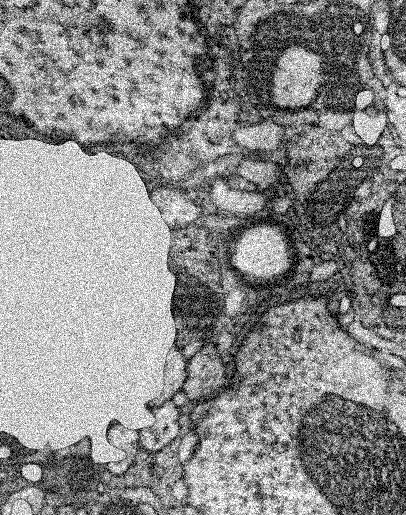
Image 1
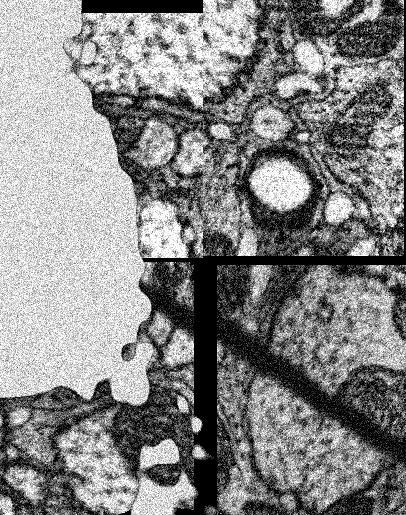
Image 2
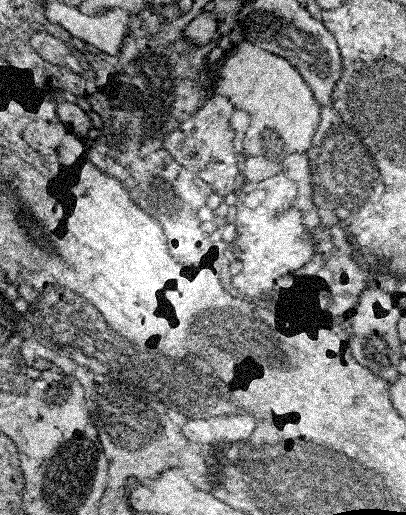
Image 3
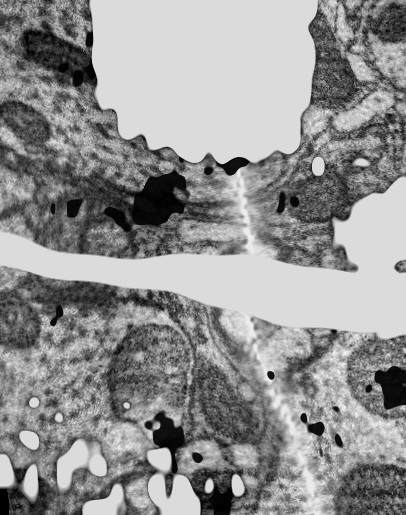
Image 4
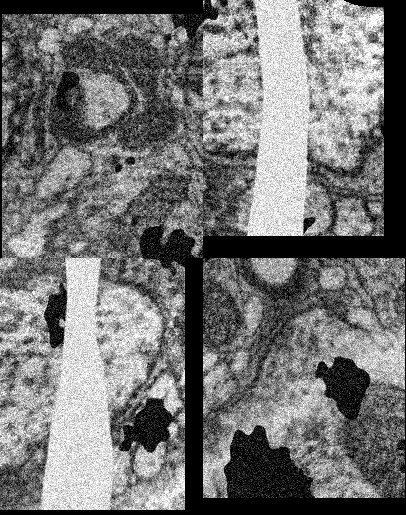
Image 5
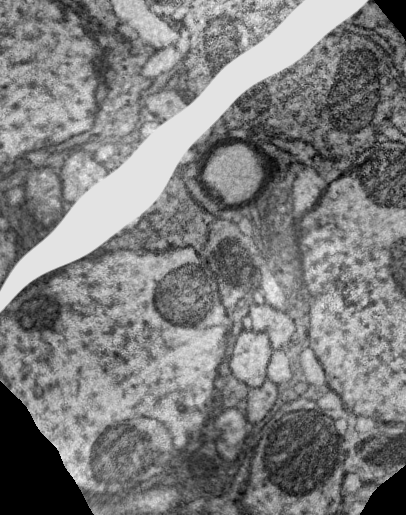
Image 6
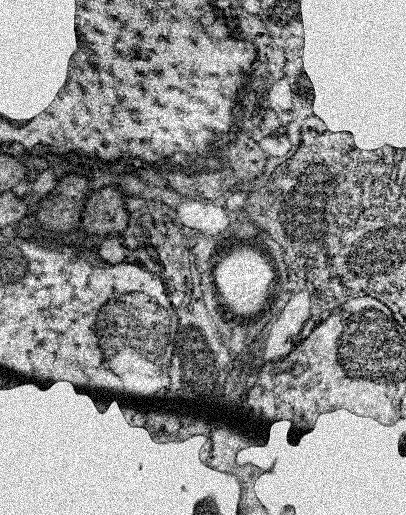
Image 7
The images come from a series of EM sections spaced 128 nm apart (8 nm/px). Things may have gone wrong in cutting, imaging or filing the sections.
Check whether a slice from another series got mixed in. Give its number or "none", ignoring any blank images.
3

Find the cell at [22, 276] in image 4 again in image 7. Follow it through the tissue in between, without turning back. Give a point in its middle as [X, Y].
[2, 211]

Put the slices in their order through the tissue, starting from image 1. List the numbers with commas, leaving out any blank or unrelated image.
1, 5, 2, 6, 7, 4

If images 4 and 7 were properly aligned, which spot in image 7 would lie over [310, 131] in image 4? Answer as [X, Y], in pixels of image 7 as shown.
[306, 132]

